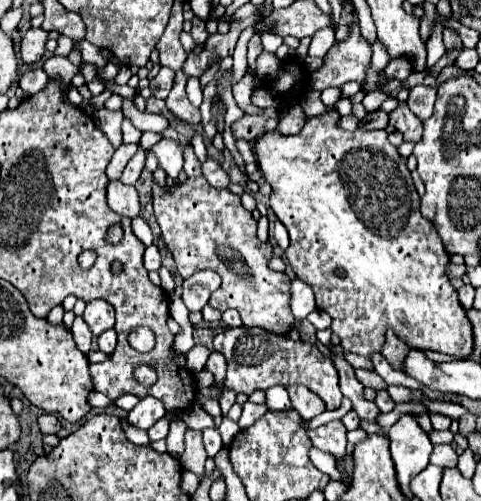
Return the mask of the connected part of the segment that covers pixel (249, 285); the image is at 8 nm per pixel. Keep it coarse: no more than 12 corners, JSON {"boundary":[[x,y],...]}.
{"boundary":[[188,177],[154,185],[154,215],[184,279],[244,327],[288,335],[290,277],[238,195]]}

